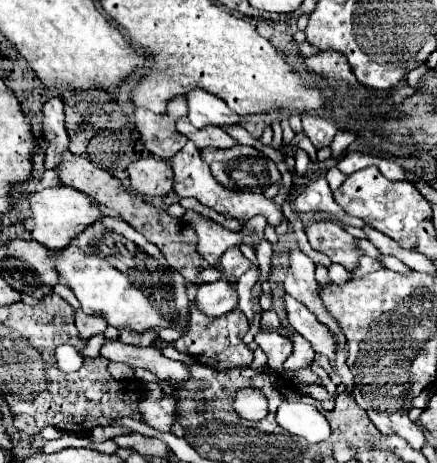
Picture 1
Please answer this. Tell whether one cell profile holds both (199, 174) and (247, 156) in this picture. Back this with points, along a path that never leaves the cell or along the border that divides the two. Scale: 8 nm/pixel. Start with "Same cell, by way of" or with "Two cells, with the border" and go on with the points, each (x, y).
Two cells, with the border (200, 150), (204, 163), (208, 164), (216, 181), (225, 188), (236, 191), (253, 191), (254, 193), (262, 194)

